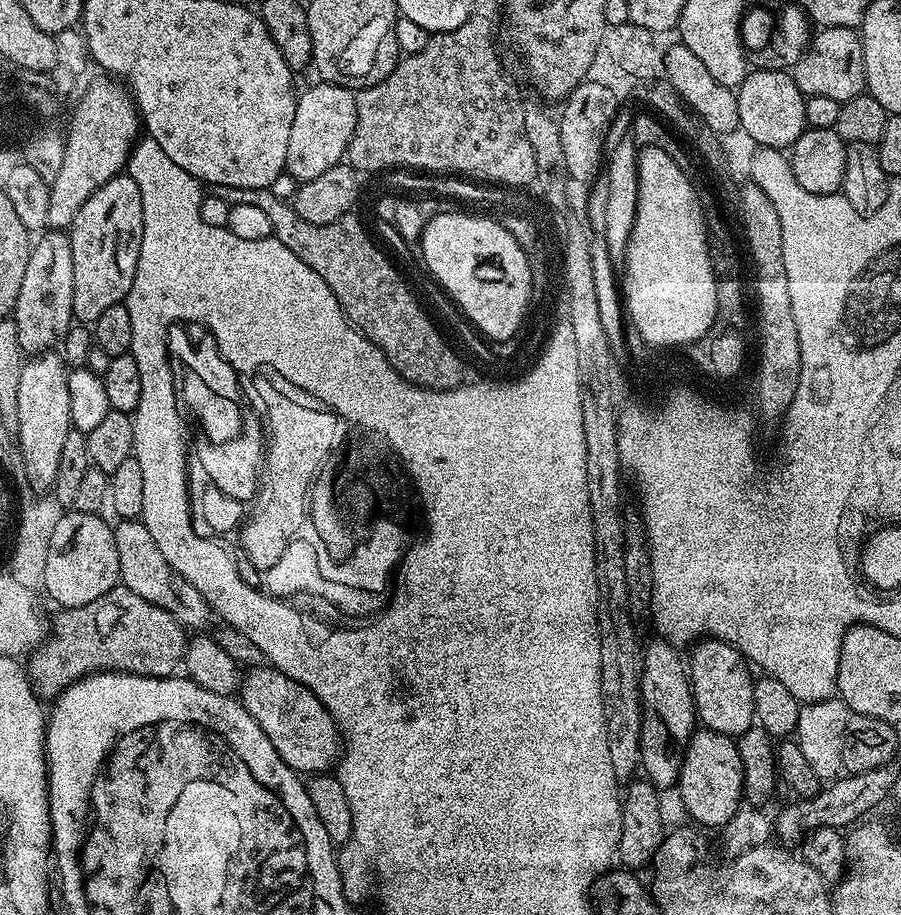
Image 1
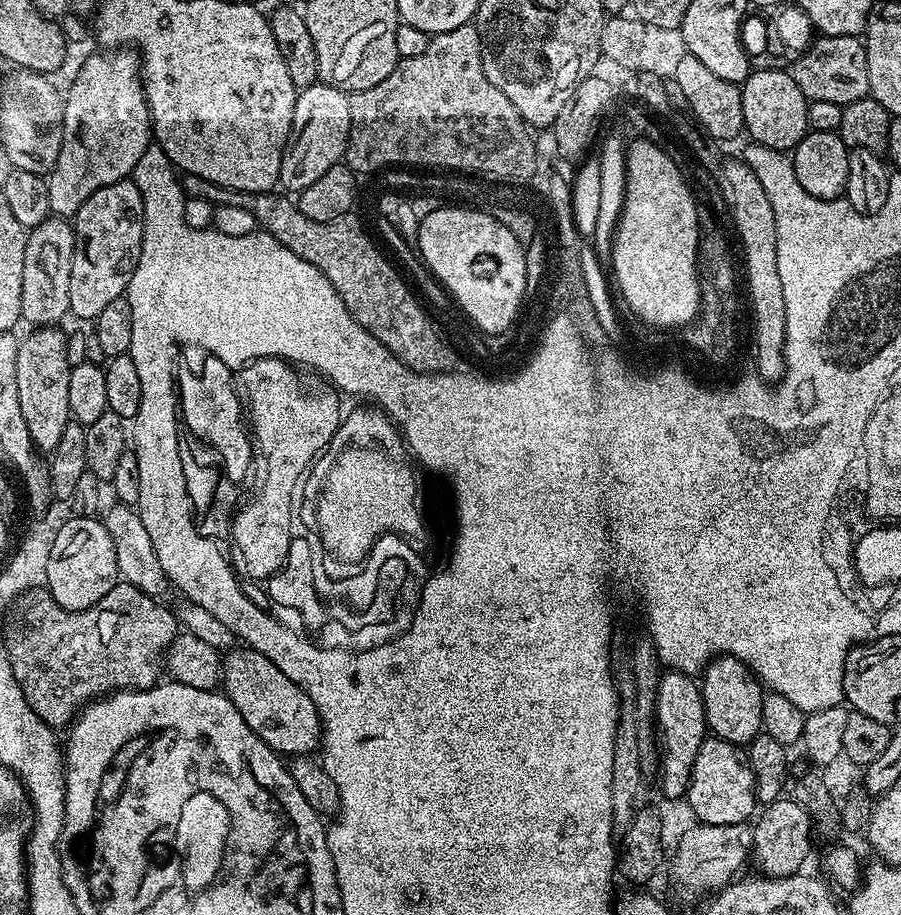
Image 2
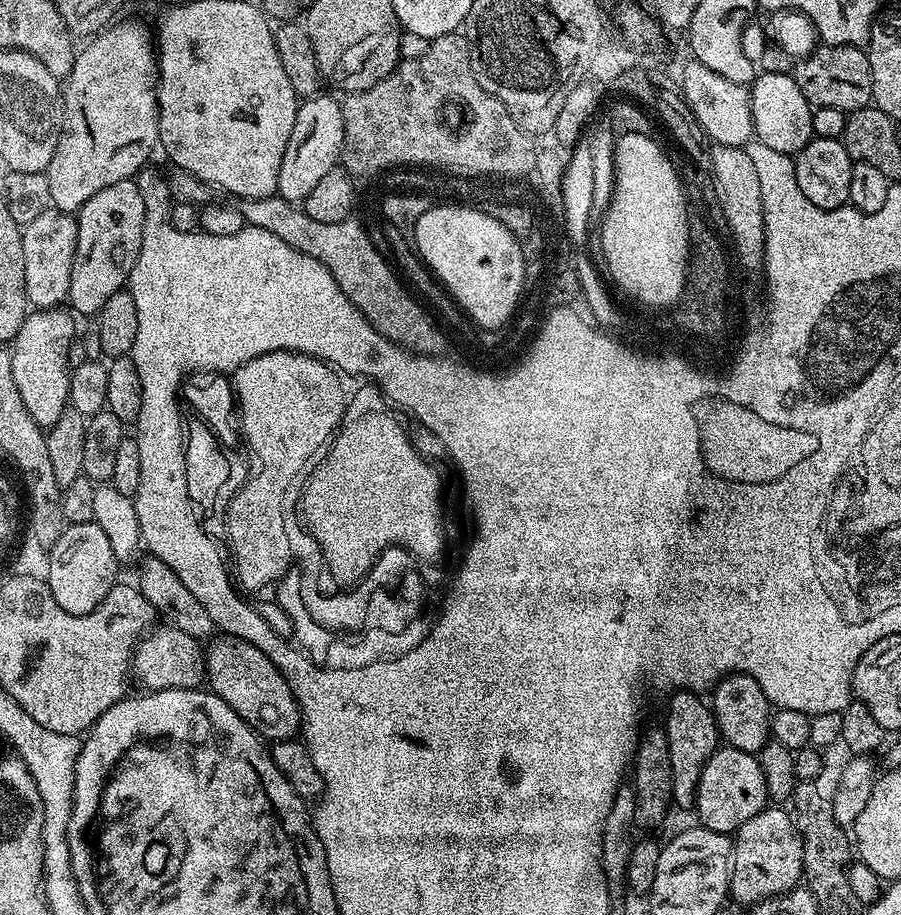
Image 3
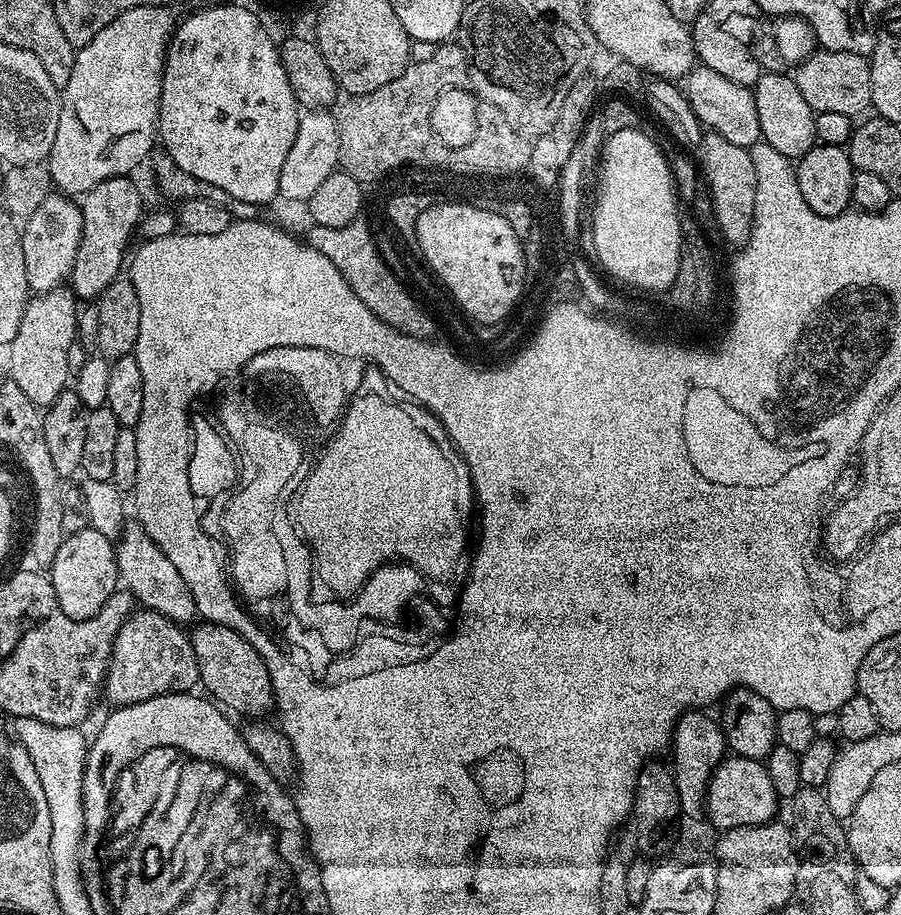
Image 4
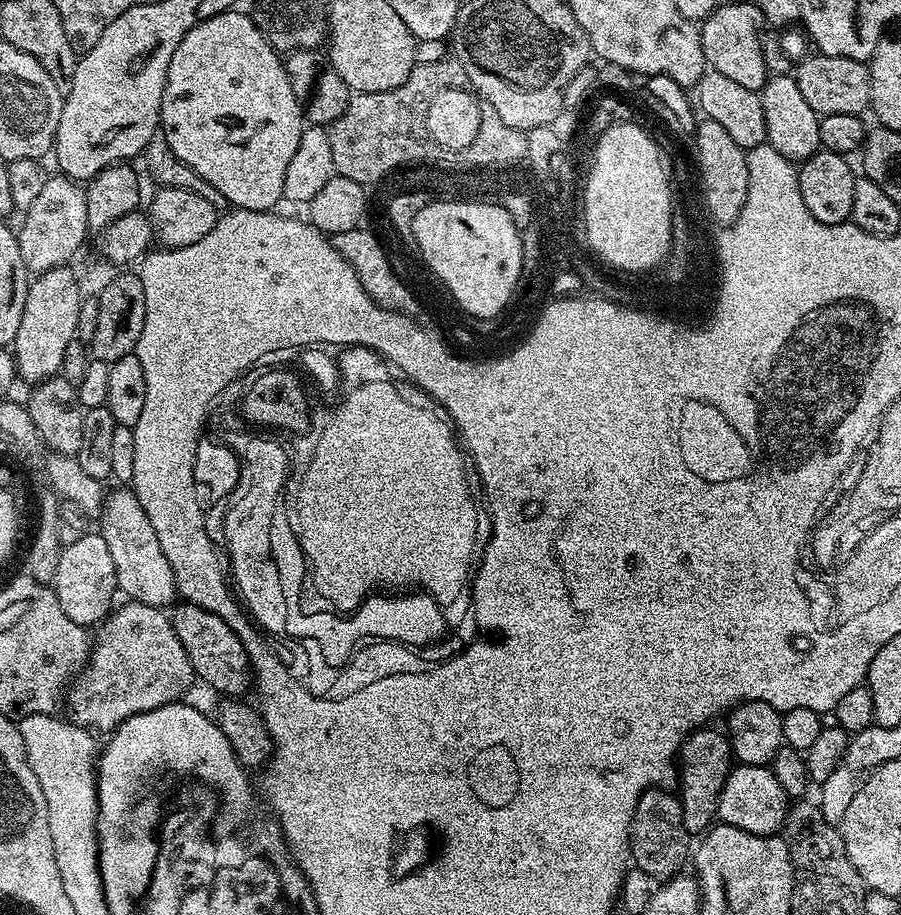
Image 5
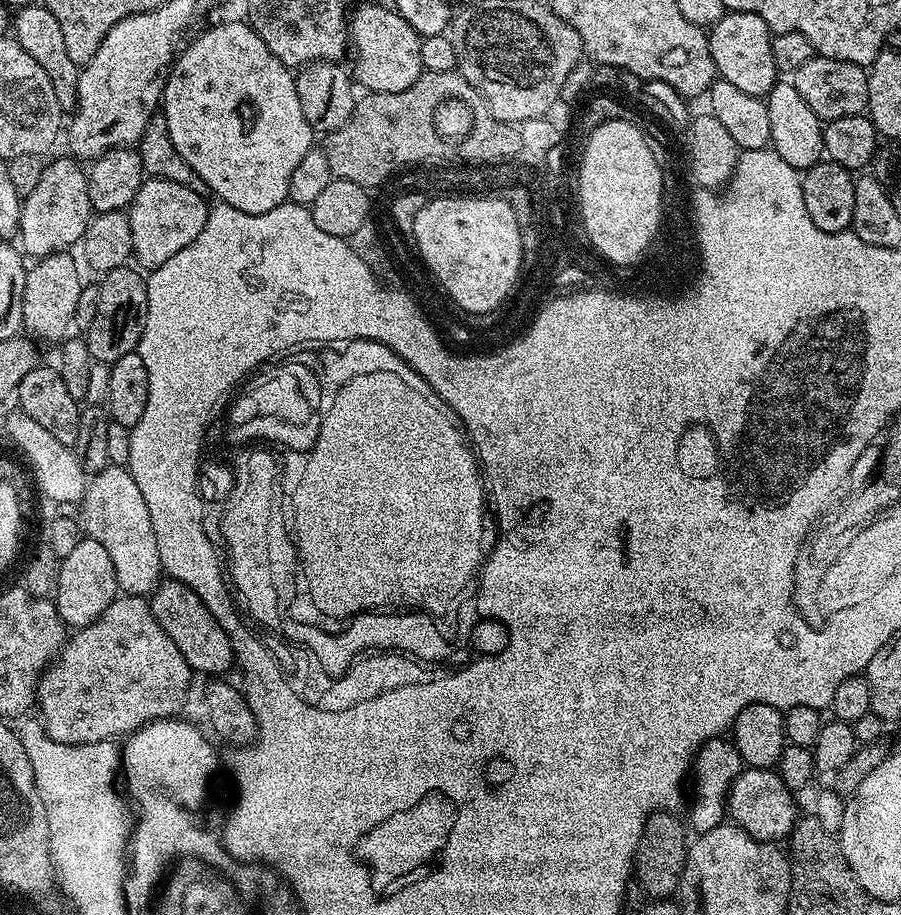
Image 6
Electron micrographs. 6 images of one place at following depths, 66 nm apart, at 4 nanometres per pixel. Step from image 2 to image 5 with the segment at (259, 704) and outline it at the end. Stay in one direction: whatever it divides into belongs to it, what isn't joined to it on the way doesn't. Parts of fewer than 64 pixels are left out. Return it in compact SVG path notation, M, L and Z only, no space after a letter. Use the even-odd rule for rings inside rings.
M180 602L171 609L170 619L174 634L178 634L178 642L182 642L182 650L186 650L186 658L190 658L190 666L195 670L199 683L209 684L214 691L224 692L220 694L228 698L243 697L243 692L253 687L252 663L248 661L246 650L238 634L234 634L218 614L202 610L202 606L197 604Z

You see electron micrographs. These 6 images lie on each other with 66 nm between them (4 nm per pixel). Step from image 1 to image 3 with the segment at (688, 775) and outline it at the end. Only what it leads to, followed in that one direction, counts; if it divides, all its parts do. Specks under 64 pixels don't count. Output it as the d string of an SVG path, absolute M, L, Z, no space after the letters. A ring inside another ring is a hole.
M727 746L717 747L706 766L702 766L702 778L698 778L694 812L700 815L699 823L715 832L732 834L742 826L742 822L750 822L754 814L769 807L769 804L766 778L759 759L751 752Z

